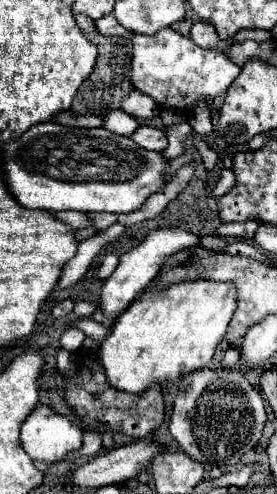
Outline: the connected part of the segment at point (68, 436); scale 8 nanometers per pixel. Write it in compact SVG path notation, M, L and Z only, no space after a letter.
M37 404L21 424L21 446L35 460L63 460L67 452L81 448L81 436L77 424L71 424L45 404Z

